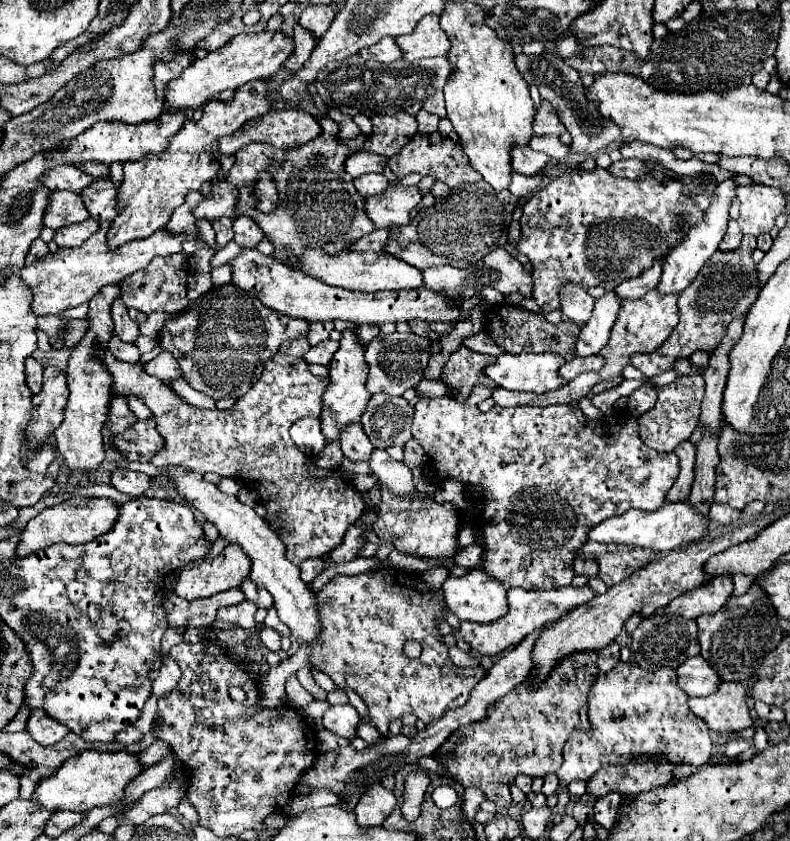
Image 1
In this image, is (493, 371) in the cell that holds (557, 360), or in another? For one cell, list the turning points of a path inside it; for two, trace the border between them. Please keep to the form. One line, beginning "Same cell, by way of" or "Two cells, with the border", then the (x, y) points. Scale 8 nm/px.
Same cell, by way of (525, 365)

